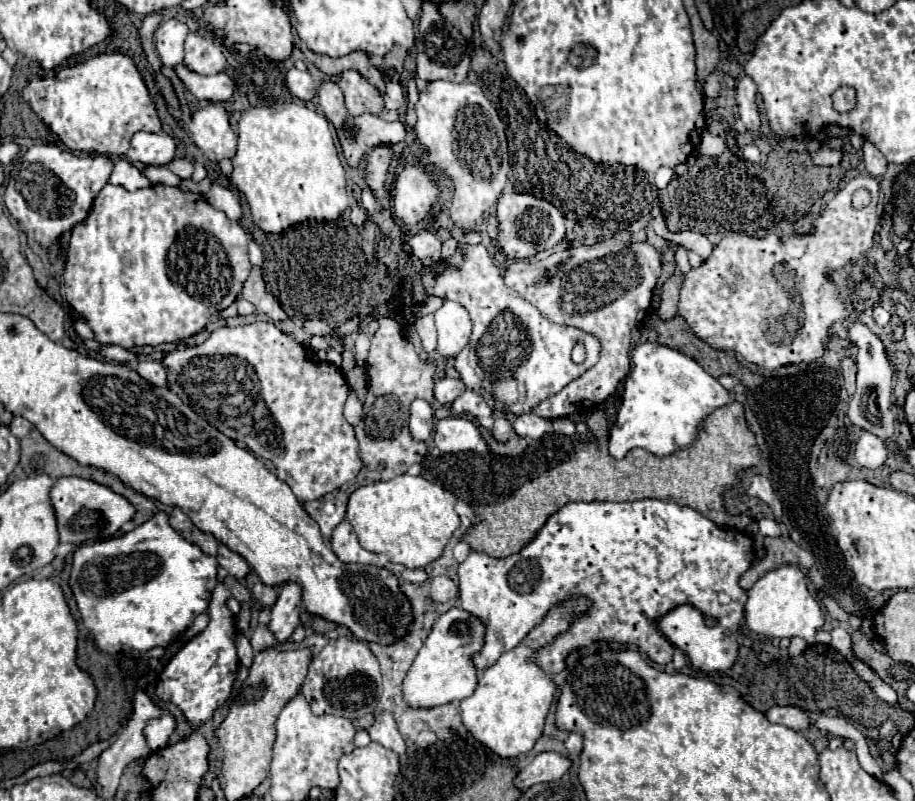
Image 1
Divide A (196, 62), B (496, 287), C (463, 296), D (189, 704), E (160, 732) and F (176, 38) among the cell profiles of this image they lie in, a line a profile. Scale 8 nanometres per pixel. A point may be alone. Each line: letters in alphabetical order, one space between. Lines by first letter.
A
B C
D
E
F

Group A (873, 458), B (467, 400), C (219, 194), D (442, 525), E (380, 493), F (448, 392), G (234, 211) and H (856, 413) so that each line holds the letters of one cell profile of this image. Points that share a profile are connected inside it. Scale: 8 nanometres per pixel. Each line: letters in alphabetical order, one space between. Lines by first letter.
A
B
C G
D E
F
H

